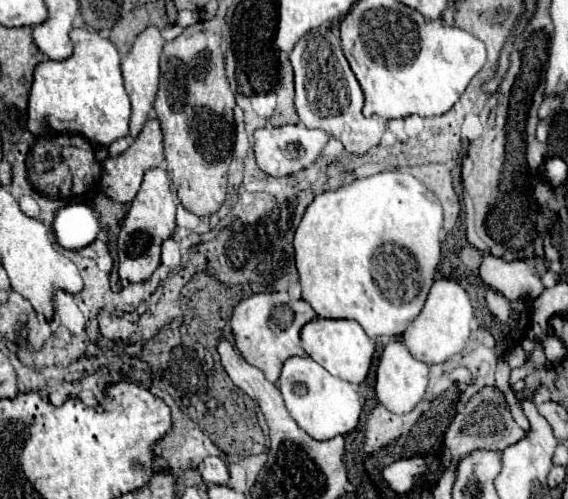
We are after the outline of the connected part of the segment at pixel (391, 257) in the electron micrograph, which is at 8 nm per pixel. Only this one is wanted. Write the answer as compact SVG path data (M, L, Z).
M383 171L365 179L355 179L337 191L317 195L307 207L293 241L303 299L319 317L357 321L369 337L399 337L421 313L429 295L441 259L441 229L441 203L437 203L437 197L421 181L403 171Z

